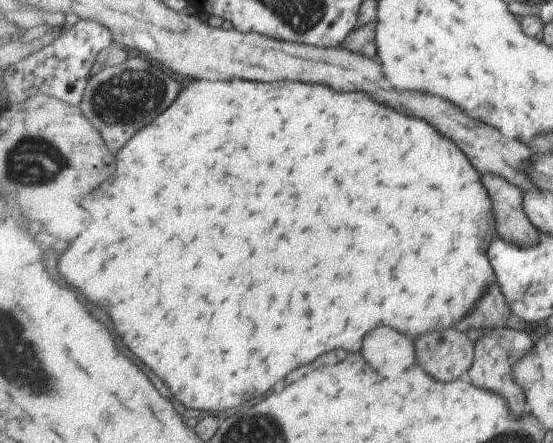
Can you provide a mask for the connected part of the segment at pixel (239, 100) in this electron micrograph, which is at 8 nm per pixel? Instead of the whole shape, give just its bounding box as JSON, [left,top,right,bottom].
[60,79,499,412]

